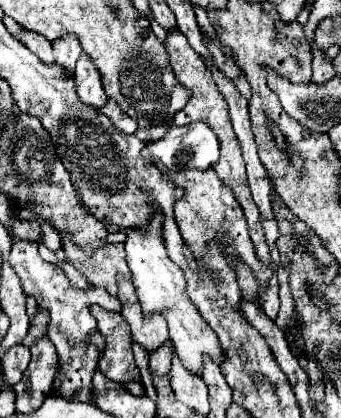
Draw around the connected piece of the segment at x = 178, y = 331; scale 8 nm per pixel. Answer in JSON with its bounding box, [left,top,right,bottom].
[119,217,223,375]

